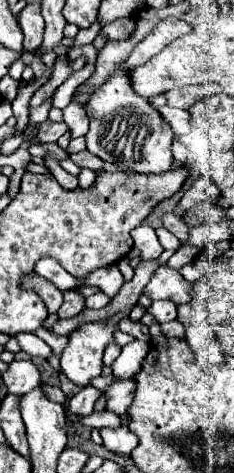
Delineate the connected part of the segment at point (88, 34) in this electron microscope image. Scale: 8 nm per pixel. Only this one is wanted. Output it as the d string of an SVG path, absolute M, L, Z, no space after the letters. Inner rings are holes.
M95 21L89 29L81 29L77 33L77 37L75 37L75 45L73 47L81 47L81 45L87 45L87 43L93 43L93 39L99 35L99 31L101 31L99 21Z

